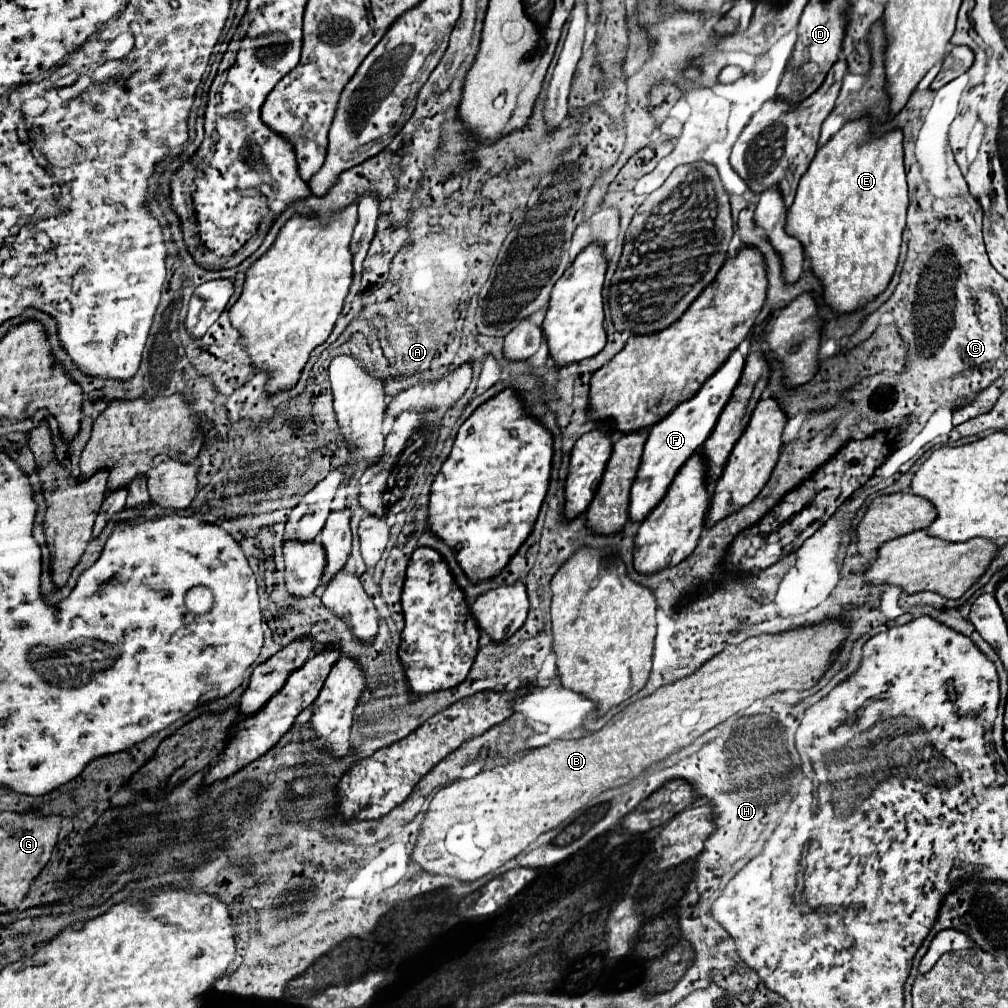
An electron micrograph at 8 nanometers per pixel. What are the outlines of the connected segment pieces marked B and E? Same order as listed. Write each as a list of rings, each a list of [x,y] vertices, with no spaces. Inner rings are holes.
[[[825,619],[817,625],[797,627],[777,635],[763,633],[749,637],[739,645],[727,645],[721,653],[713,655],[691,675],[667,683],[659,687],[653,695],[627,705],[601,731],[575,741],[553,741],[545,747],[531,749],[525,755],[513,757],[507,763],[483,769],[483,773],[475,775],[473,779],[459,779],[443,787],[435,793],[421,823],[419,839],[411,855],[413,863],[417,863],[425,873],[449,875],[461,883],[471,883],[493,873],[509,859],[517,857],[517,851],[523,851],[541,833],[555,829],[573,811],[581,809],[585,803],[589,803],[603,791],[621,787],[637,779],[647,767],[665,759],[671,753],[677,753],[715,725],[723,723],[727,717],[747,709],[757,699],[765,699],[773,693],[789,689],[811,689],[831,667],[833,655],[843,647],[847,637],[849,627],[843,621]]]
[[[857,119],[845,123],[825,147],[819,147],[811,169],[801,177],[795,203],[787,213],[787,233],[801,241],[805,255],[811,261],[811,271],[823,285],[825,303],[835,315],[853,313],[887,289],[901,253],[907,207],[909,189],[903,165],[903,135],[899,129],[875,139],[869,133],[869,121]]]

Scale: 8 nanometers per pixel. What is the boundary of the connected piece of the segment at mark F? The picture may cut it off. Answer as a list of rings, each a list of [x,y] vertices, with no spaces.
[[[733,351],[729,359],[703,383],[703,387],[697,391],[697,395],[681,405],[677,405],[663,421],[653,425],[649,429],[649,437],[645,443],[641,467],[637,471],[635,483],[631,487],[631,501],[629,501],[629,519],[635,523],[641,523],[653,509],[659,505],[659,501],[665,497],[671,481],[675,479],[677,471],[685,465],[685,461],[701,449],[705,439],[711,435],[719,413],[727,405],[739,377],[743,371],[745,359],[739,351]]]

